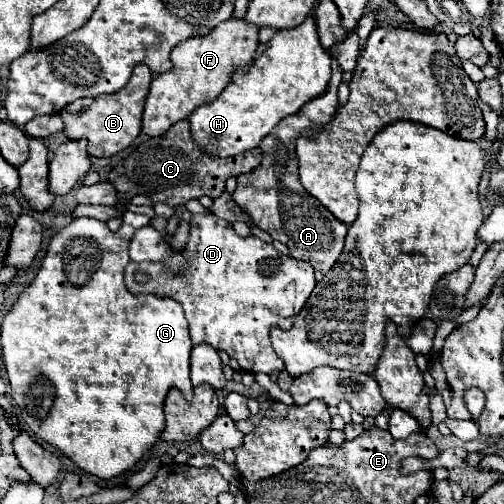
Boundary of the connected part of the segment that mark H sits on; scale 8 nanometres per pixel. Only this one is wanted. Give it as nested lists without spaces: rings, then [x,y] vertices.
[[[313,19],[279,31],[259,51],[249,65],[233,71],[231,83],[215,101],[197,107],[189,115],[191,137],[205,153],[229,157],[255,149],[281,119],[297,113],[307,101],[325,91],[331,77],[331,57],[317,39]]]

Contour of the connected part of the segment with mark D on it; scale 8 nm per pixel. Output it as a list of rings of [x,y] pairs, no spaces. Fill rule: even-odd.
[[[193,215],[191,219],[191,233],[189,241],[183,249],[175,249],[173,259],[169,263],[129,263],[125,269],[125,283],[133,293],[157,293],[165,297],[177,299],[183,309],[185,317],[189,321],[191,329],[191,341],[193,345],[209,343],[215,349],[223,349],[229,353],[229,357],[235,357],[239,361],[239,367],[249,373],[267,373],[283,371],[283,361],[277,357],[277,353],[271,347],[269,329],[273,325],[279,325],[281,329],[289,329],[293,325],[295,315],[305,305],[307,297],[311,295],[317,279],[315,269],[307,261],[293,259],[289,255],[279,253],[271,243],[265,243],[263,239],[249,235],[241,237],[235,233],[231,223],[225,223],[225,219],[217,219],[217,215]],[[143,271],[147,273],[147,281],[139,283],[135,279],[135,273]]]

